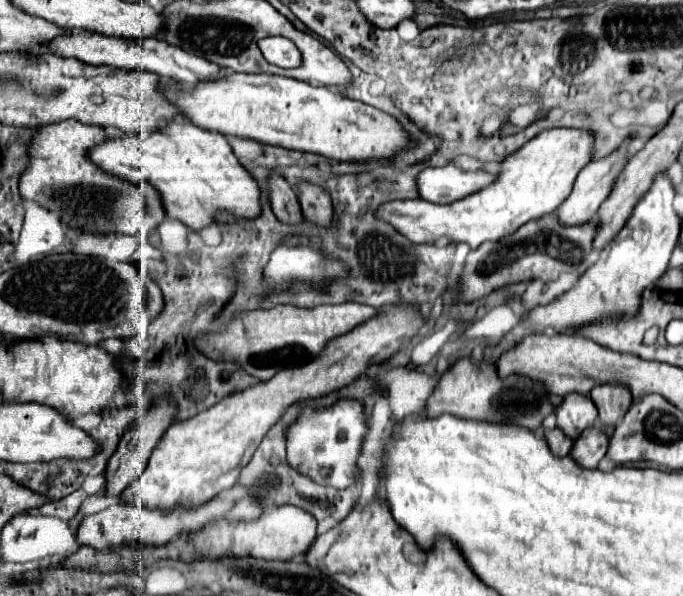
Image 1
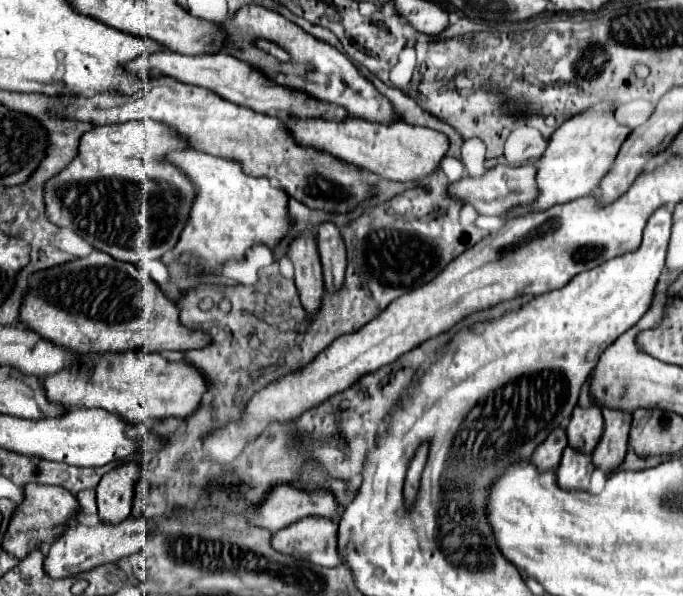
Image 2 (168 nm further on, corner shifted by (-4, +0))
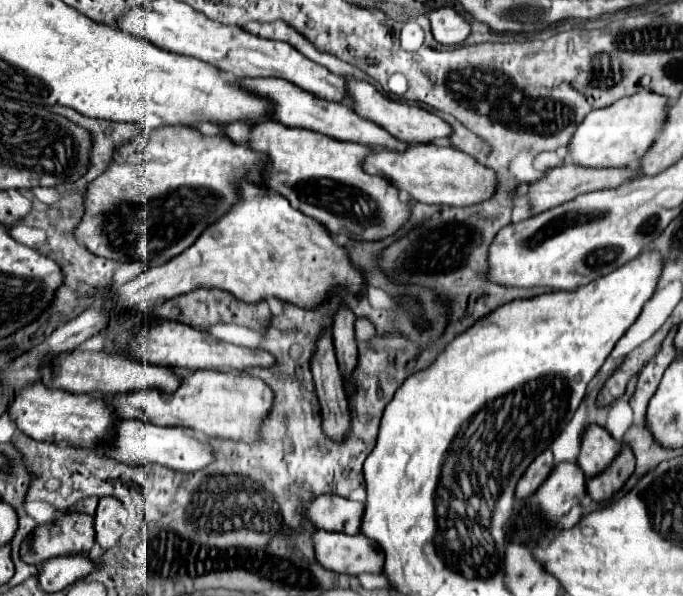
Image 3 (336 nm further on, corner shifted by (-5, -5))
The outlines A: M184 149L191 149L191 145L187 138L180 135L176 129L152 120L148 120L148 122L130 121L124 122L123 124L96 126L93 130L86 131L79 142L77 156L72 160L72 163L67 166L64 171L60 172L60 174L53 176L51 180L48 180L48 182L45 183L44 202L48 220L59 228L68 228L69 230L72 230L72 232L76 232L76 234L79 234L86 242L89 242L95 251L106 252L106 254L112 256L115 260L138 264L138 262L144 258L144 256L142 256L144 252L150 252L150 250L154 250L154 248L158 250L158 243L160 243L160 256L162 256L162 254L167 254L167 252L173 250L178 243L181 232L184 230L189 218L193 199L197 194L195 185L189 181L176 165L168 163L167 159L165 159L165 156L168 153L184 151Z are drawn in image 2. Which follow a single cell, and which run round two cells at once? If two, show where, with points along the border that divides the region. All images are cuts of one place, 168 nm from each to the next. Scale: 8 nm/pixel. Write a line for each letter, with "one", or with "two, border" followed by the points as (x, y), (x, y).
A: one

